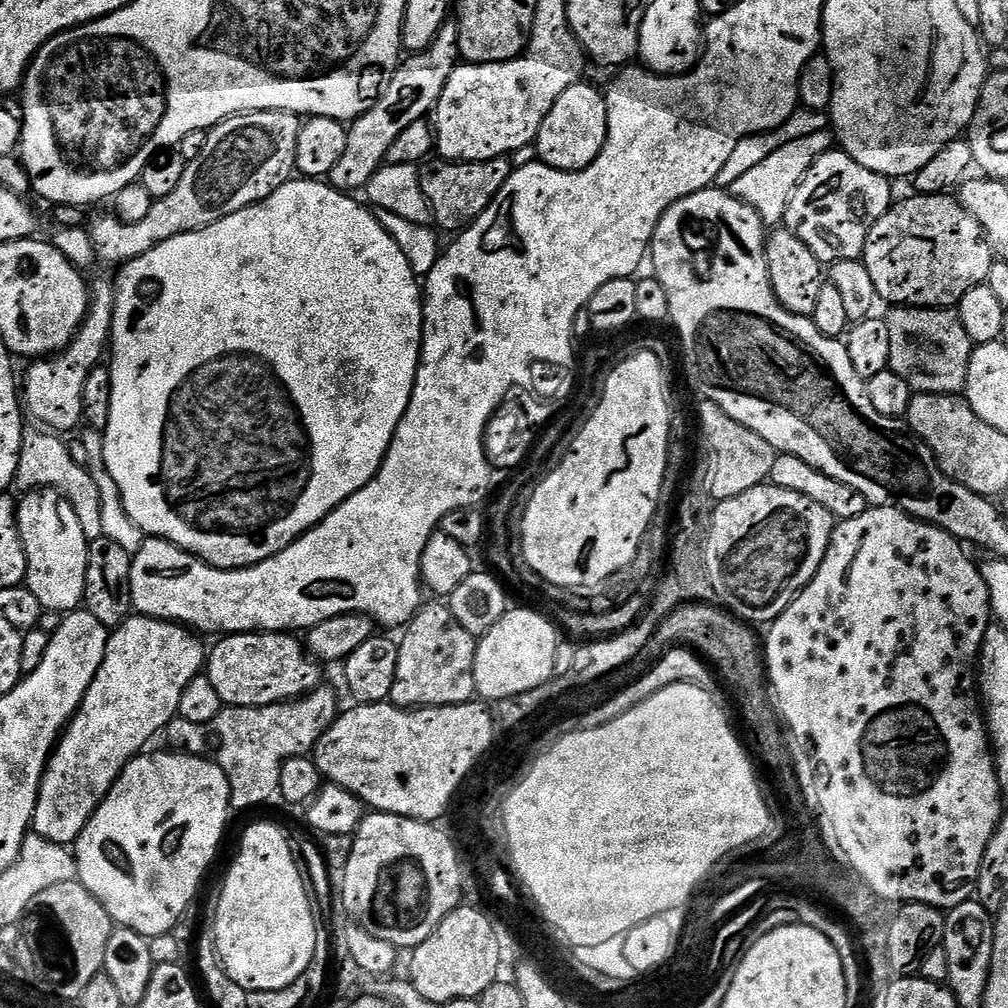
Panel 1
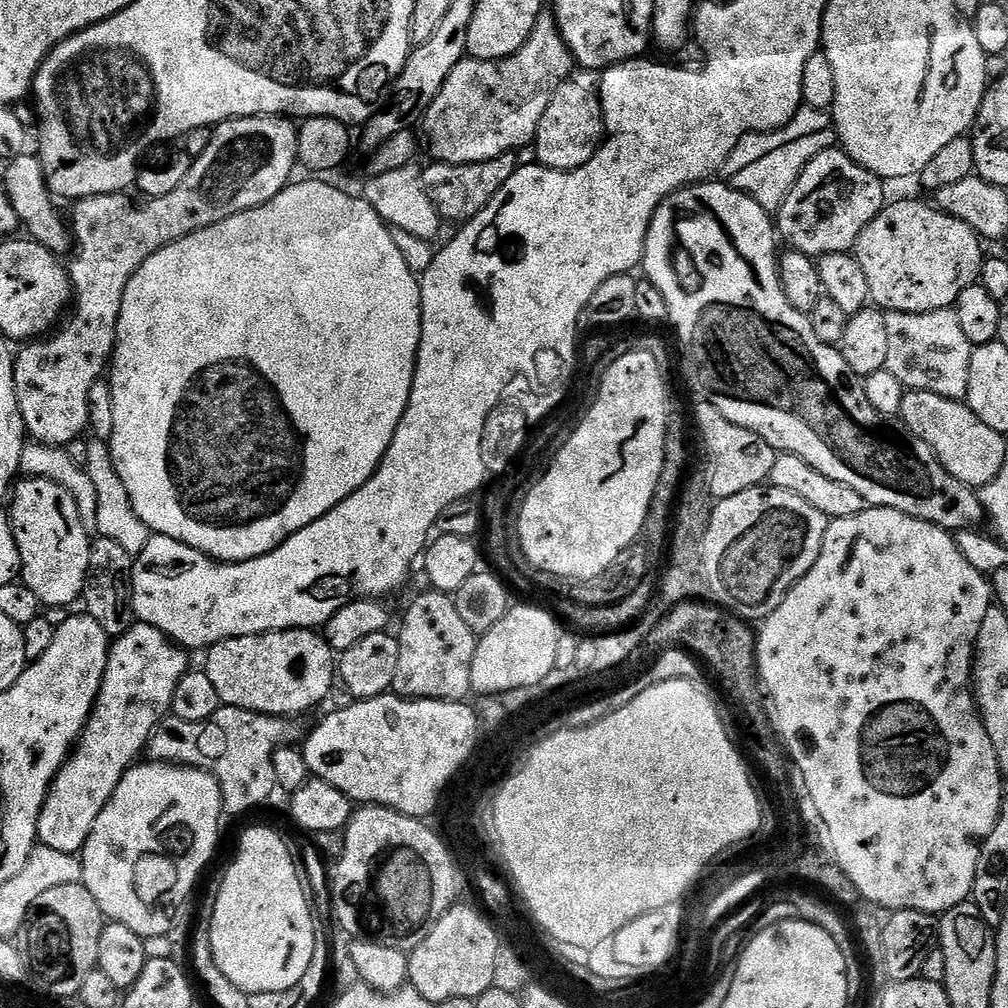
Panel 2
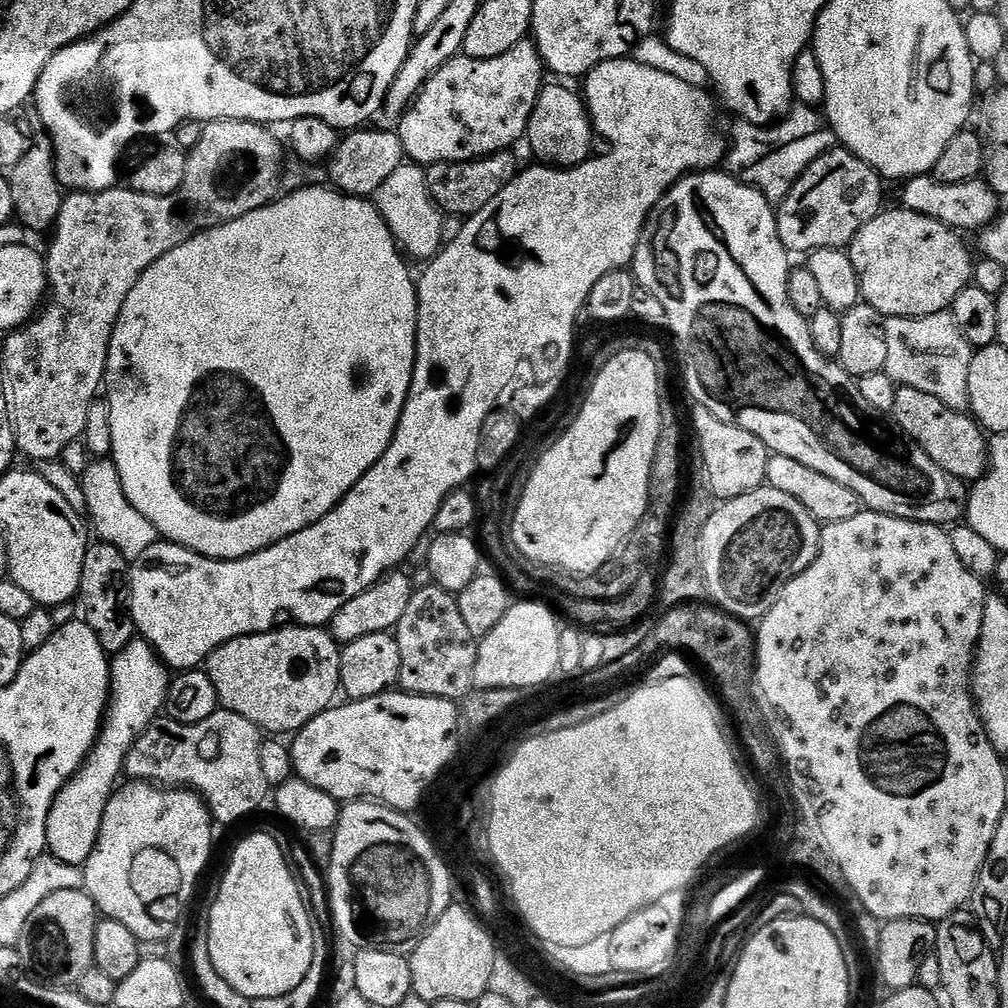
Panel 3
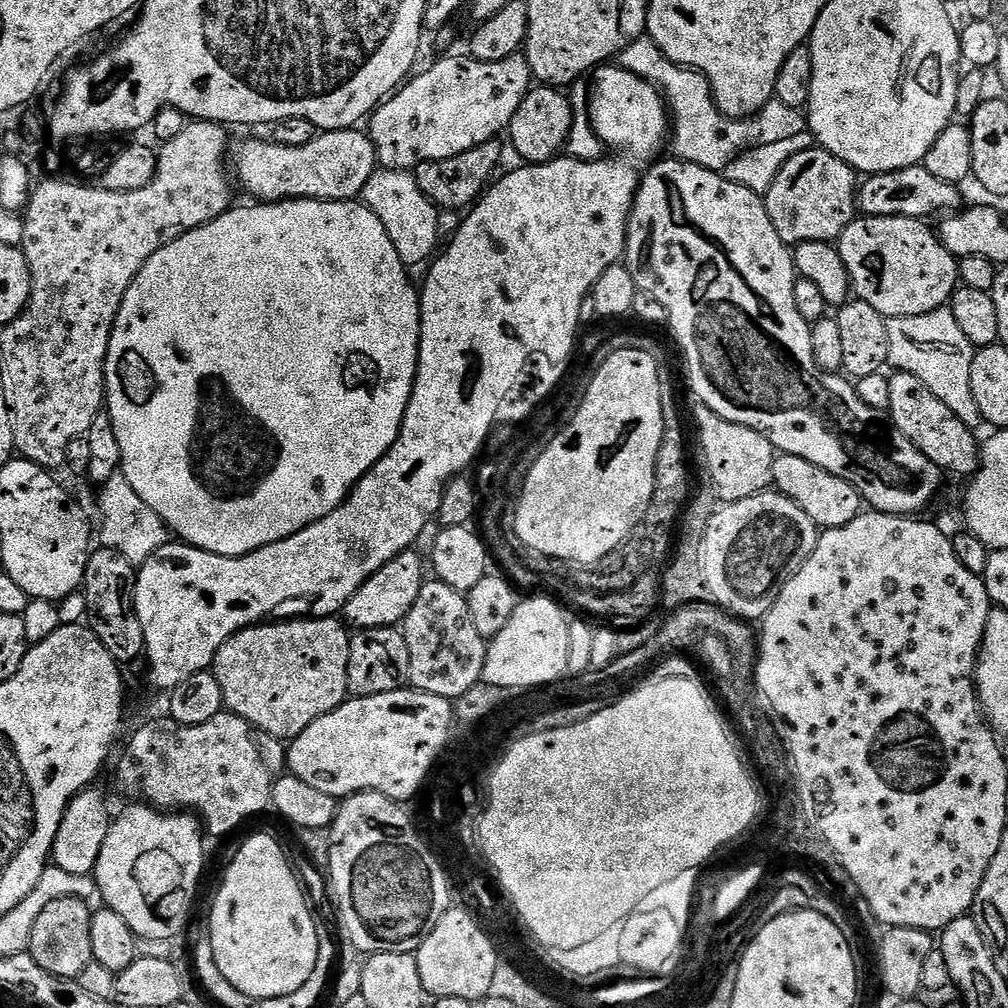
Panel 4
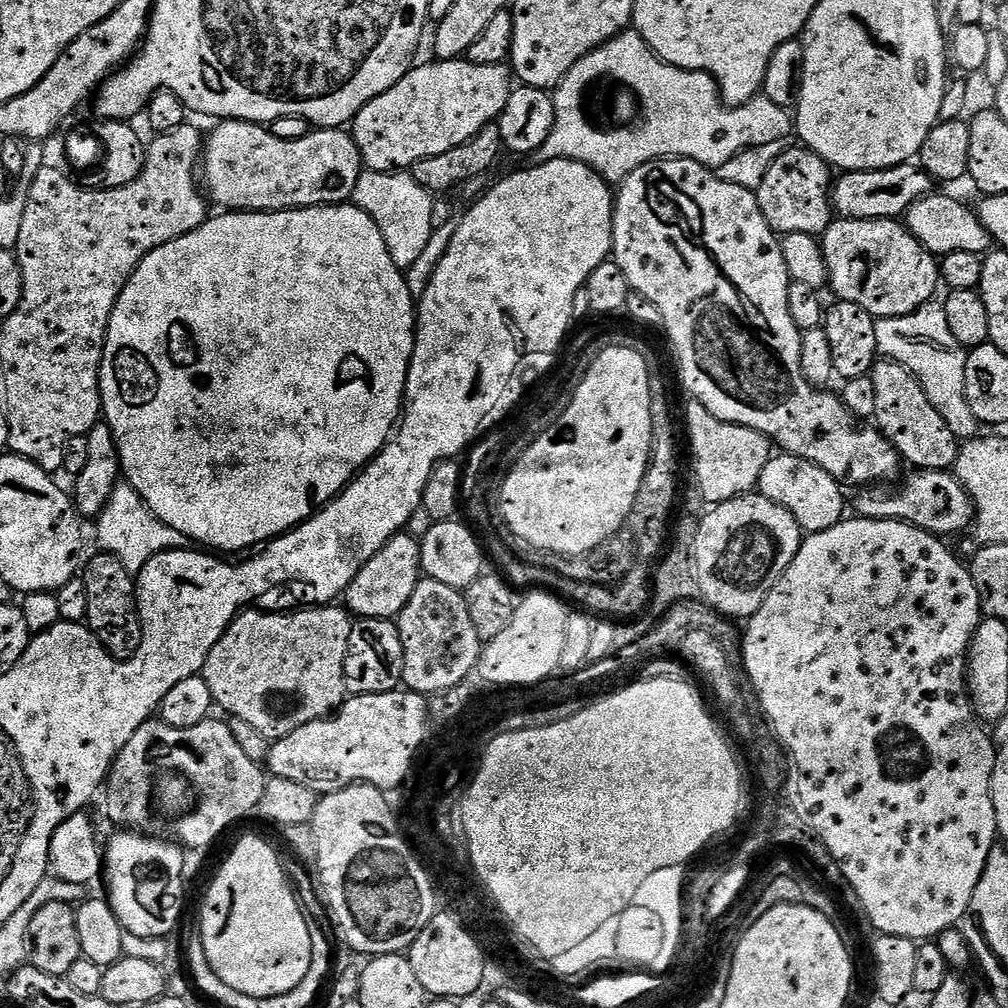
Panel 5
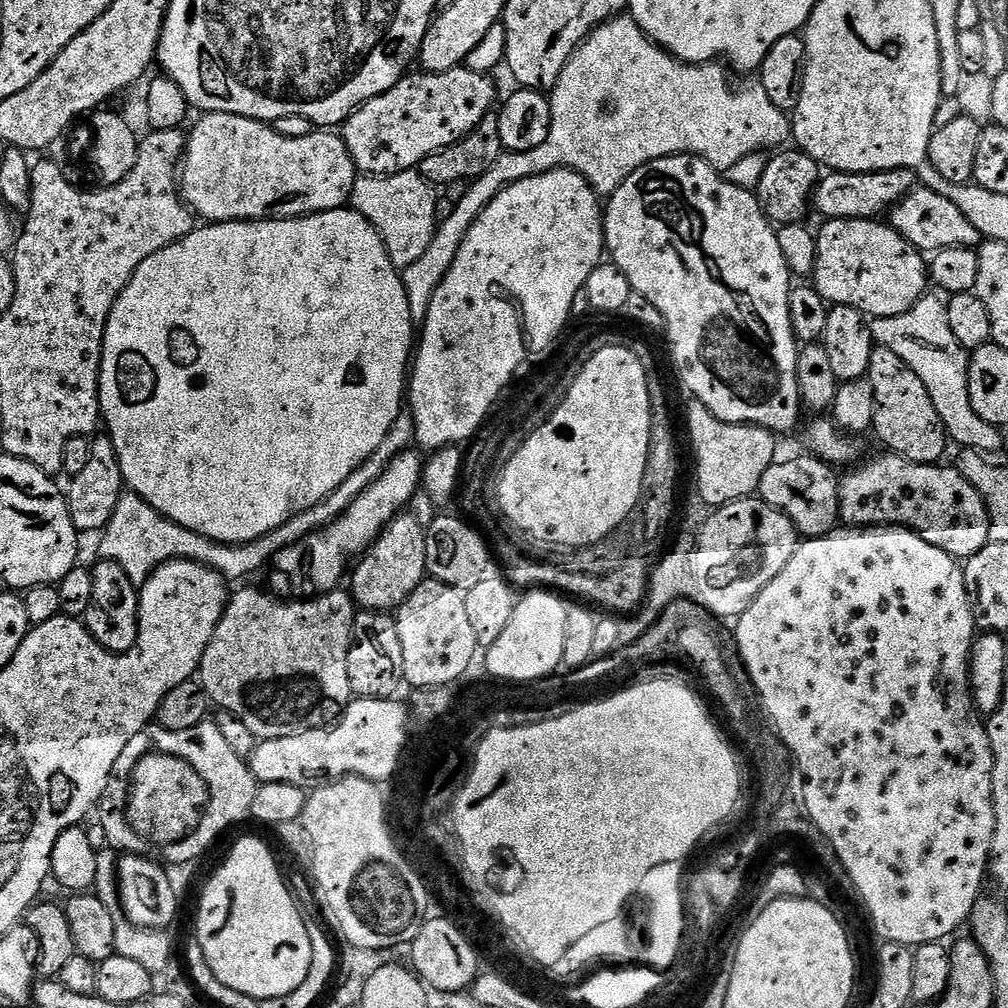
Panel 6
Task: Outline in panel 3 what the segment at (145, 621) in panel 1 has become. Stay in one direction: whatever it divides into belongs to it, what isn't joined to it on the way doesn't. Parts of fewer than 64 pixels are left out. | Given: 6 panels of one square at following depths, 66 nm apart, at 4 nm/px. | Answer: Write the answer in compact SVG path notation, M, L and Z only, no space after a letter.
M133 638L124 649L111 657L110 682L108 710L100 726L100 737L96 739L83 766L68 779L66 786L62 786L50 806L46 822L46 848L54 859L62 863L82 866L90 858L98 842L106 806L121 783L124 763L134 742L164 712L170 669L147 640Z

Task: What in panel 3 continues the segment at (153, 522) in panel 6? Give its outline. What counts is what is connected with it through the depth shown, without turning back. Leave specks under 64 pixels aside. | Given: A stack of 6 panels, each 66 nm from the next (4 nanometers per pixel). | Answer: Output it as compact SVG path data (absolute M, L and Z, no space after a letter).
M96 458L89 462L84 475L80 477L80 485L82 494L86 494L86 516L99 543L114 546L114 550L118 550L130 562L146 554L150 546L158 543L158 533L150 518L138 514L130 498L126 498L126 490L122 490L122 478L111 458Z

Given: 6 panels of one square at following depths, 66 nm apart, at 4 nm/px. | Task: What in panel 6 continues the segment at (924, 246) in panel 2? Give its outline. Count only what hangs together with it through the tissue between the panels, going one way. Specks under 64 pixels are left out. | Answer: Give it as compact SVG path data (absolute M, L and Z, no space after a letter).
M873 218L870 220L829 220L823 226L825 228L818 232L816 236L816 265L810 280L816 289L816 293L829 305L854 306L854 310L864 313L869 318L885 320L886 318L894 318L898 314L906 314L906 310L913 308L920 301L921 296L925 295L927 288L924 287L929 287L930 284L925 253L919 252L910 242L906 242L906 238L902 238L902 234L898 234L898 230L894 230L891 223L881 222L879 219Z

